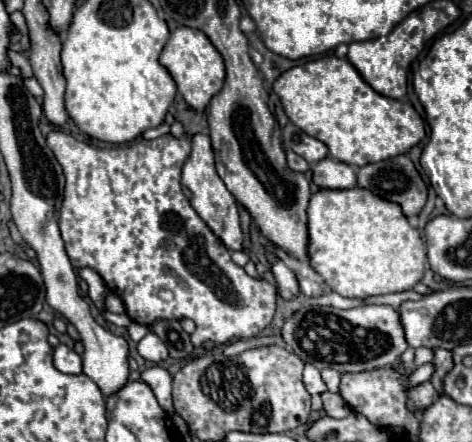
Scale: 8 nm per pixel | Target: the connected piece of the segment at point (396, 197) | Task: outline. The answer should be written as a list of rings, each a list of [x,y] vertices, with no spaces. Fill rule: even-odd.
[[[400,154],[400,156],[394,156],[390,160],[382,160],[382,162],[366,164],[362,168],[358,168],[358,186],[368,188],[370,192],[374,192],[376,196],[380,196],[384,200],[400,204],[402,212],[406,216],[416,216],[422,210],[422,206],[426,204],[428,188],[426,188],[422,176],[418,174],[416,166],[412,164],[412,160],[406,154]]]

